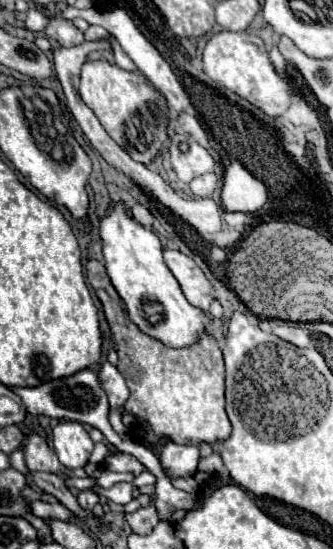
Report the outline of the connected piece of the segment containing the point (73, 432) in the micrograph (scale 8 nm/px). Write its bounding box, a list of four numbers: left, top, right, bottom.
[53,421,93,469]

